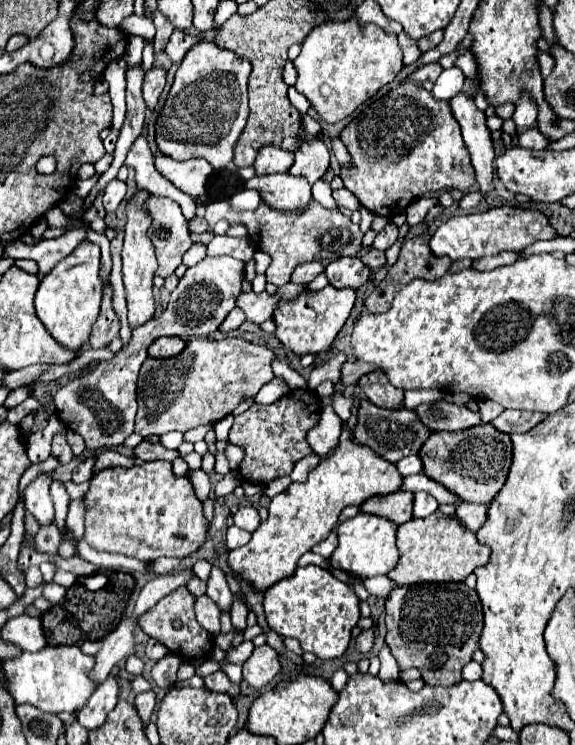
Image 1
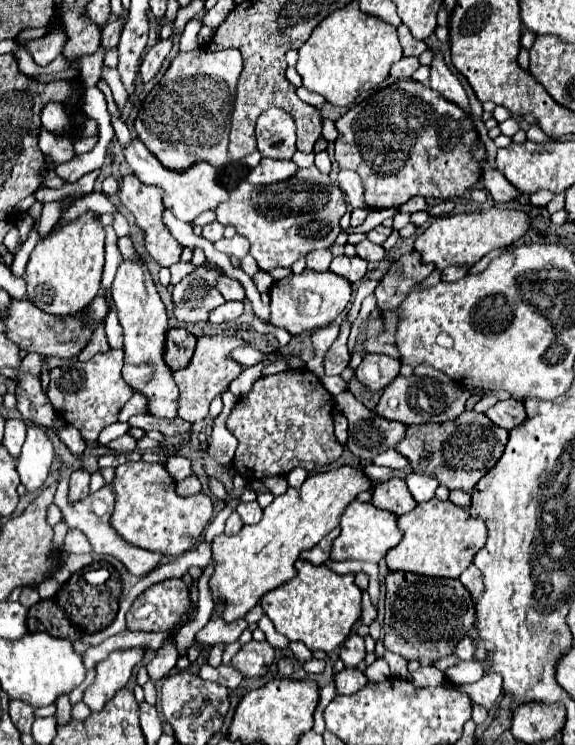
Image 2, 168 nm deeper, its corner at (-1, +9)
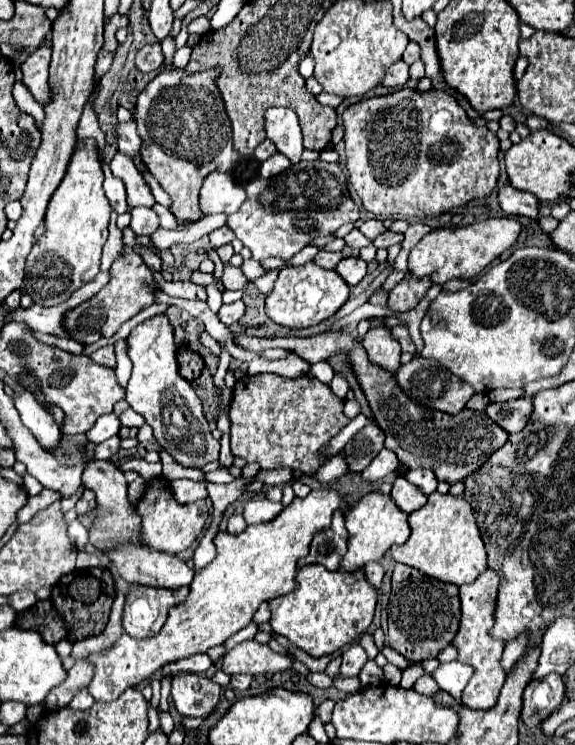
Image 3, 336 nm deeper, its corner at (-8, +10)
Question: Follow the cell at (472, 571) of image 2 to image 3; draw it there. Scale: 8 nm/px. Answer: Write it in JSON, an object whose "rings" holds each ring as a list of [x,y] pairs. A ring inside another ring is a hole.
{"rings":[[[486,569],[480,573],[480,577],[460,587],[460,603],[462,603],[462,617],[460,617],[460,629],[456,637],[452,639],[452,647],[456,647],[460,663],[472,665],[474,675],[470,677],[470,683],[466,685],[462,693],[462,703],[470,709],[492,709],[496,705],[496,699],[500,695],[500,689],[506,679],[506,671],[500,665],[500,657],[504,651],[504,641],[496,641],[488,629],[492,629],[492,609],[496,609],[496,593],[498,593],[498,581],[500,577]]]}

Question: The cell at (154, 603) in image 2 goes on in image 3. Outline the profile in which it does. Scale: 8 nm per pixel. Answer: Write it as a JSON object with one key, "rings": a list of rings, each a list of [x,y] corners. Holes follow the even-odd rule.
{"rings":[[[130,585],[122,615],[124,631],[136,639],[156,635],[166,623],[168,609],[184,601],[186,595],[188,595],[188,587],[152,589],[142,585]]]}

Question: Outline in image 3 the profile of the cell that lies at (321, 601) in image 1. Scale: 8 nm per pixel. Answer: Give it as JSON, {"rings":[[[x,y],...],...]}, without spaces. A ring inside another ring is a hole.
{"rings":[[[308,565],[298,571],[296,583],[298,583],[298,587],[294,591],[270,601],[270,609],[272,609],[270,625],[278,635],[284,635],[292,645],[302,649],[310,657],[330,655],[330,653],[350,645],[352,641],[360,639],[362,633],[370,627],[372,617],[374,617],[374,609],[376,609],[376,601],[378,601],[378,593],[376,593],[376,589],[372,589],[372,585],[368,585],[362,571],[346,573],[342,569],[328,571],[322,565]]]}

